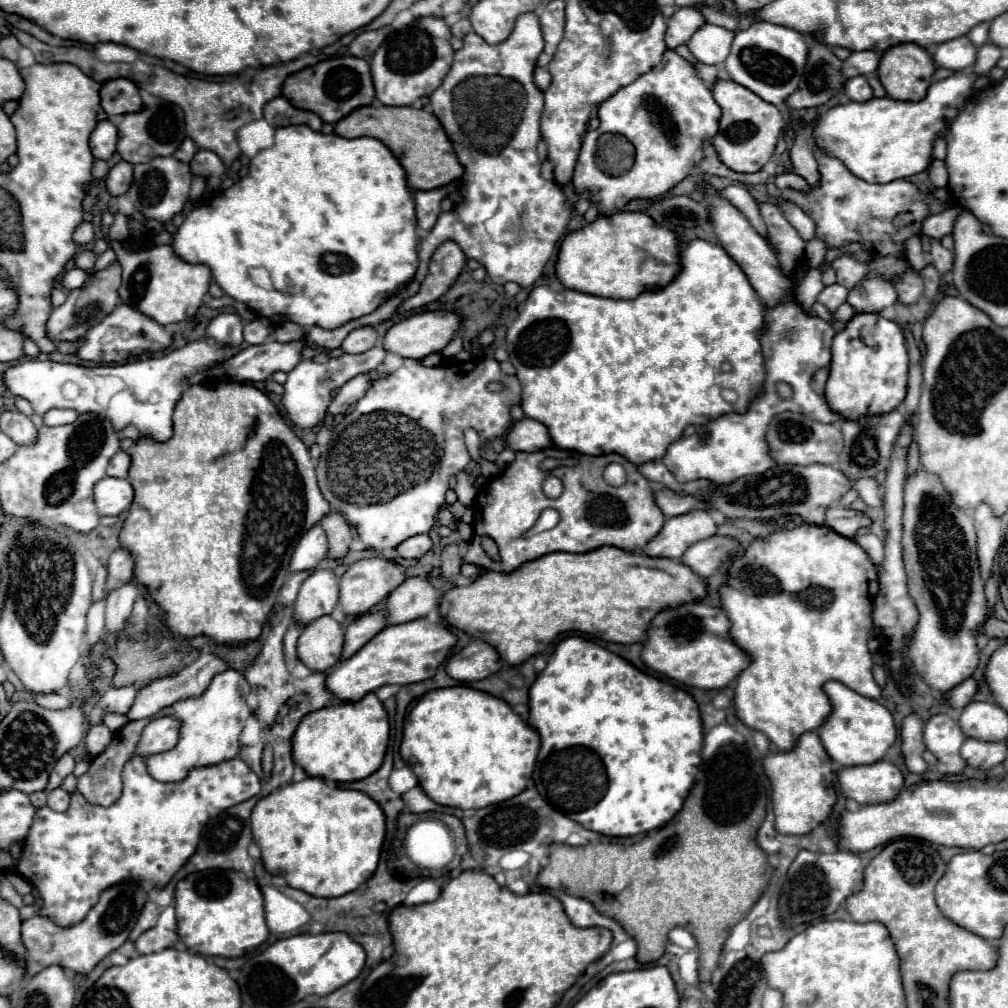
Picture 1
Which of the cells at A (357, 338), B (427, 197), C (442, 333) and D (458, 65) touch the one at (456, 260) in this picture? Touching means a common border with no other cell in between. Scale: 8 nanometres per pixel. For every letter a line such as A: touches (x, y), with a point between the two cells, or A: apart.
A: apart
B: apart
C: touches (416, 310)
D: touches (428, 265)

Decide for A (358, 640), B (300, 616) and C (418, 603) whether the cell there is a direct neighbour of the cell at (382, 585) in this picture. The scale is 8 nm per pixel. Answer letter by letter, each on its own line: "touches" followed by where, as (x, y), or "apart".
A: touches (366, 612)
B: touches (339, 590)
C: touches (393, 590)

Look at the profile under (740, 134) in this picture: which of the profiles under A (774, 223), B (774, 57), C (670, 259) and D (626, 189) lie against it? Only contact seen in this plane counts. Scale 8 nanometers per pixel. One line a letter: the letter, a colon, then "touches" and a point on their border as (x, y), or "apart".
A: apart
B: touches (758, 96)
C: apart
D: touches (721, 112)

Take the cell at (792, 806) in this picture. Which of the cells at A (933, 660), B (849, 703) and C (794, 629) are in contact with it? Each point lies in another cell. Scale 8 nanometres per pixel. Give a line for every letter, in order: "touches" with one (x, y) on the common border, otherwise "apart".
A: apart
B: touches (823, 747)
C: touches (795, 742)

